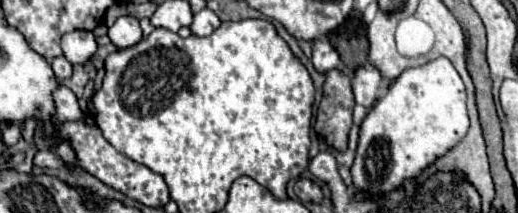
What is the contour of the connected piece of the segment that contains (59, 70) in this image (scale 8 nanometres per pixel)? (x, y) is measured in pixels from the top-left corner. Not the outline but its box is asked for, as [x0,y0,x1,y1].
[52,57,72,81]

